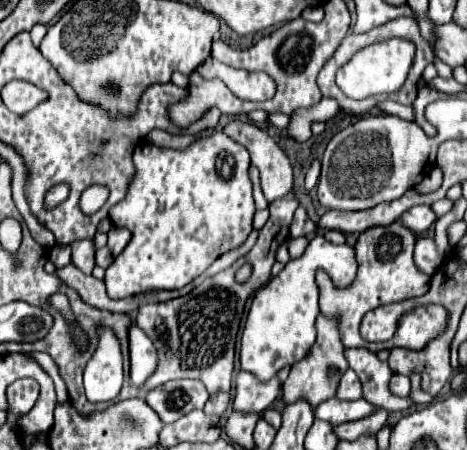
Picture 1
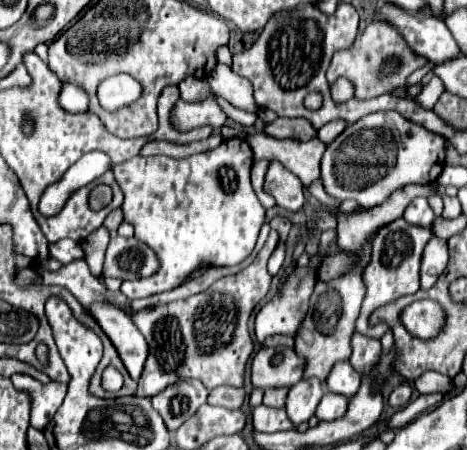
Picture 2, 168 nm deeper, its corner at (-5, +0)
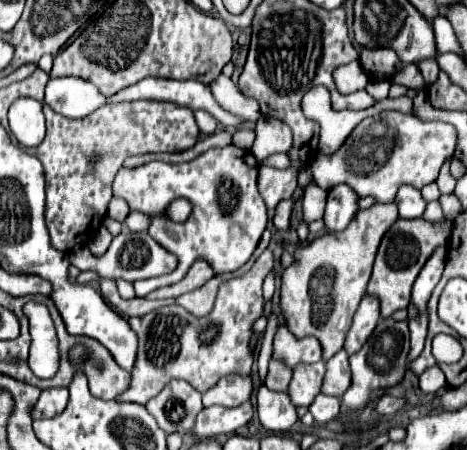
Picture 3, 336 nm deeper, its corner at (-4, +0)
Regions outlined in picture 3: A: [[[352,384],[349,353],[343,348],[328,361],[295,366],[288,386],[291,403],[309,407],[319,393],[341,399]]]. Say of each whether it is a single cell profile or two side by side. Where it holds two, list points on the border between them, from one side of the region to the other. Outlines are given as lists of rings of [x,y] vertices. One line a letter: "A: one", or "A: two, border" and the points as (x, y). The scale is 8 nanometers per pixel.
A: two, border (325, 362), (323, 377), (321, 391)

